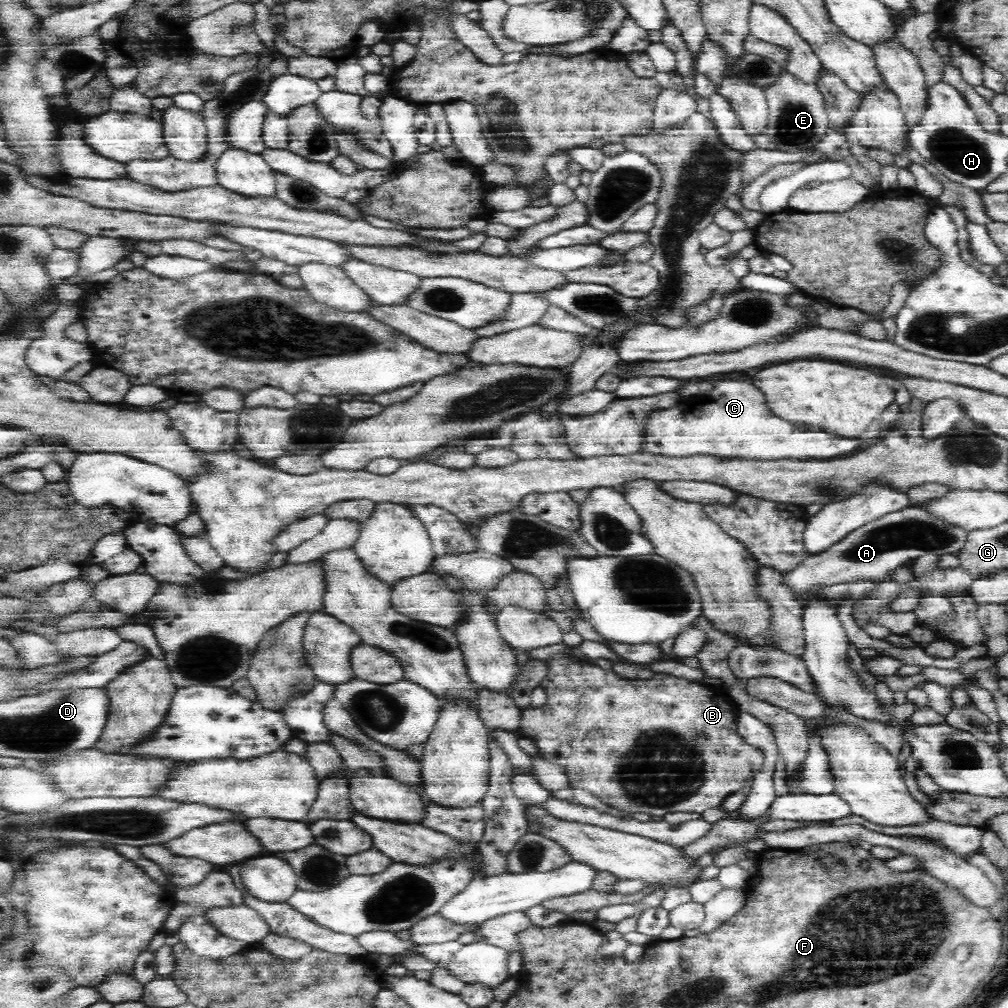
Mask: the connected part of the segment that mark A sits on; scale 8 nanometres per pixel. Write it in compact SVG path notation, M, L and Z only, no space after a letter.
M910 504L857 528L843 541L829 548L830 552L826 550L826 554L811 556L802 566L784 574L785 583L800 595L812 584L831 585L860 578L884 578L903 563L927 553L938 557L944 554L956 555L966 546L970 531L969 528L936 516L923 507Z

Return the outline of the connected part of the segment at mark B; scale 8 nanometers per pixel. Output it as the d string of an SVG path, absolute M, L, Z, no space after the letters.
M565 653L553 654L545 663L548 673L540 686L547 692L547 701L537 709L528 707L522 710L521 727L518 732L521 736L531 737L542 751L546 761L563 767L570 778L572 788L591 791L600 801L612 807L632 813L648 813L651 816L665 817L667 813L688 812L703 813L708 808L716 808L729 795L744 788L753 786L754 777L762 770L764 754L757 746L748 744L737 733L737 707L718 689L706 686L701 682L688 681L666 673L655 673L654 678L645 681L623 679L618 677L612 669L604 670L591 661L576 660L572 655Z

